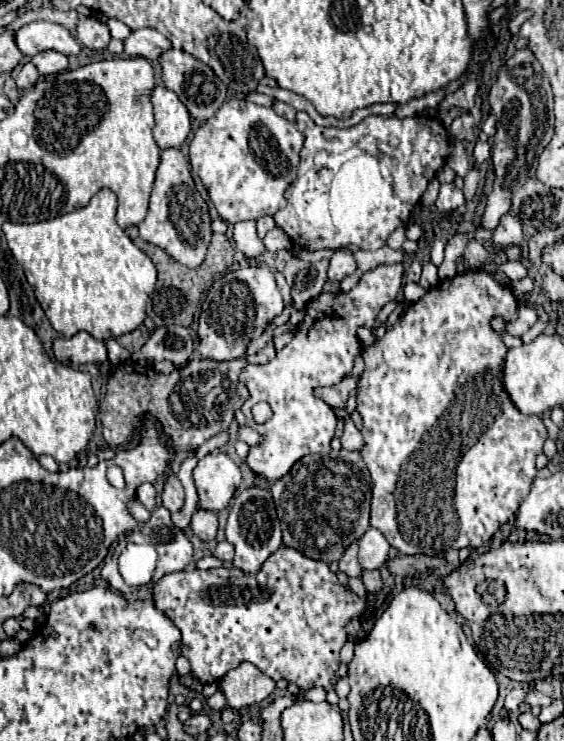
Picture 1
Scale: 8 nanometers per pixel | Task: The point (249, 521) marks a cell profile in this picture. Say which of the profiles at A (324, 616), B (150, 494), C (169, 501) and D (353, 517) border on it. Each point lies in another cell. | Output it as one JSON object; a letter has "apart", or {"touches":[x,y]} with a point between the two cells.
{"A":{"touches":[261,566]},"B":"apart","C":"apart","D":{"touches":[277,515]}}

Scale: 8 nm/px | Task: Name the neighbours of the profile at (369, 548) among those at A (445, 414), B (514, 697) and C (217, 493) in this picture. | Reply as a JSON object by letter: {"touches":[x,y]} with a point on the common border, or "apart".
{"A":{"touches":[382,534]},"B":"apart","C":"apart"}

